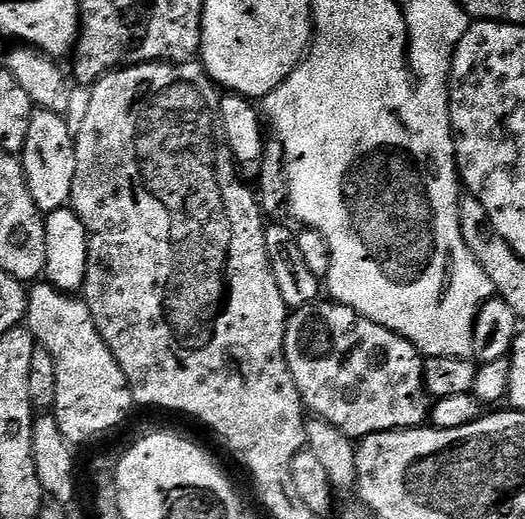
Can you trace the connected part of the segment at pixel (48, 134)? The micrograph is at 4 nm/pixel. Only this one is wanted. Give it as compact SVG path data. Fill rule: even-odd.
M35 109L29 119L29 136L21 154L27 186L37 203L40 213L46 215L64 208L73 191L73 171L77 171L75 135L67 126L66 116L48 109Z

